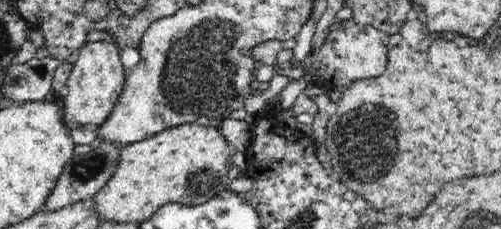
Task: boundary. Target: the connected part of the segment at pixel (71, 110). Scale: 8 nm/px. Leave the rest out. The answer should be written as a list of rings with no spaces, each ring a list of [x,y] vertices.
[[[113,41],[87,43],[80,48],[78,56],[74,57],[75,62],[66,82],[68,94],[63,96],[62,120],[65,125],[76,122],[94,129],[107,120],[123,92],[126,81],[119,54],[120,49]]]

